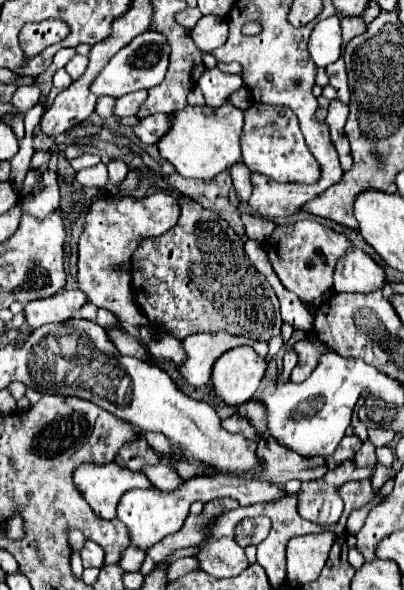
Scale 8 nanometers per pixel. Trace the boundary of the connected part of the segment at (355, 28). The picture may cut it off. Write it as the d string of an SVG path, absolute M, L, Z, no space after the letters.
M344 17L341 19L342 28L342 48L344 49L348 42L359 34L363 34L369 28L364 20L356 17Z

